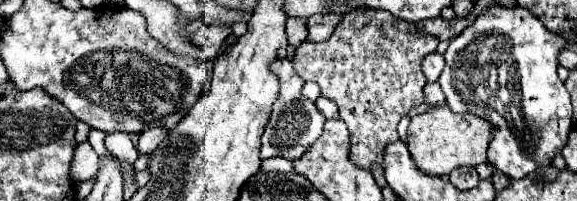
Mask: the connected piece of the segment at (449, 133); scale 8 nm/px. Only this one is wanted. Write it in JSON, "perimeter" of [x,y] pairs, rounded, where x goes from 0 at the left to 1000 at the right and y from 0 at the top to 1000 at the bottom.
{"perimeter":[[[749,527],[742,557],[718,577],[707,627],[704,726],[724,836],[735,866],[773,876],[797,826],[828,826],[842,806],[849,637],[835,587],[818,567],[790,567],[776,527]]]}

